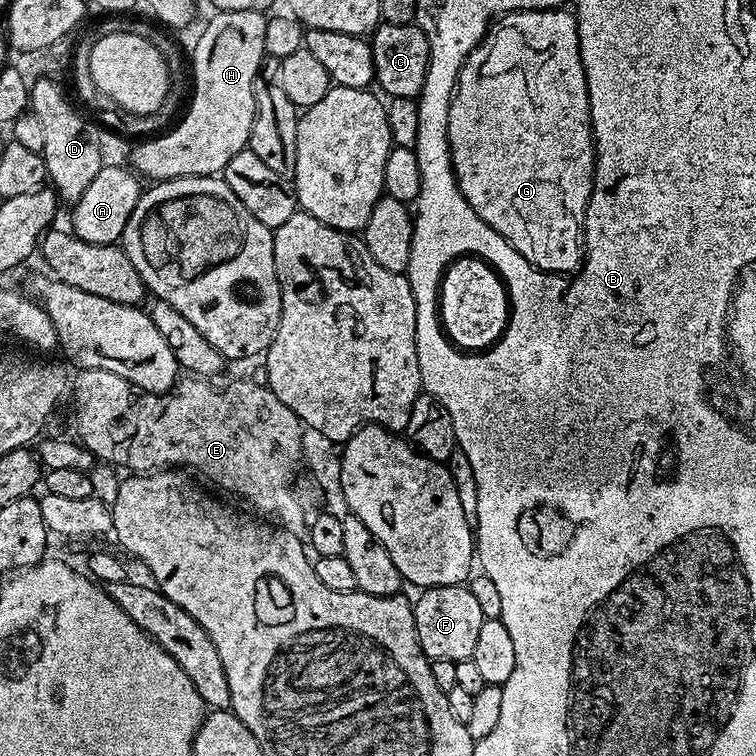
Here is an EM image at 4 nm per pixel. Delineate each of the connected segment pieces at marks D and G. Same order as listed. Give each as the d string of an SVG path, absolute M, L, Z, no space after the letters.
M45 78L35 80L30 86L30 111L42 121L46 137L42 155L47 179L61 201L75 202L86 194L86 186L94 182L94 174L104 167L98 144L101 129L76 112L67 94L54 81Z
M535 8L534 10L526 10L525 12L505 12L499 17L500 25L493 27L486 33L484 39L480 41L477 48L473 48L471 54L464 59L464 65L460 68L460 74L456 81L456 91L452 93L452 101L450 102L450 110L448 111L448 151L452 155L452 172L456 176L456 184L460 188L460 192L466 198L466 202L474 210L474 214L478 218L482 218L482 222L486 224L489 230L495 234L501 241L510 246L514 246L516 256L526 258L526 262L530 262L534 267L540 268L543 272L555 272L557 274L569 274L574 268L579 269L584 259L584 215L588 209L588 199L592 196L592 185L594 183L594 173L596 171L596 150L592 139L592 119L588 113L588 83L584 77L584 67L582 66L582 58L580 57L580 35L576 32L576 18L571 11L559 8Z

